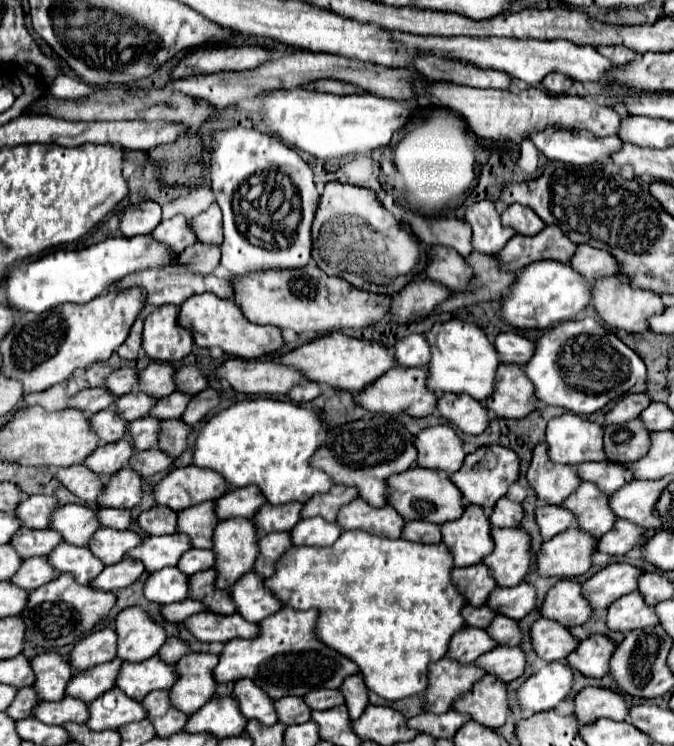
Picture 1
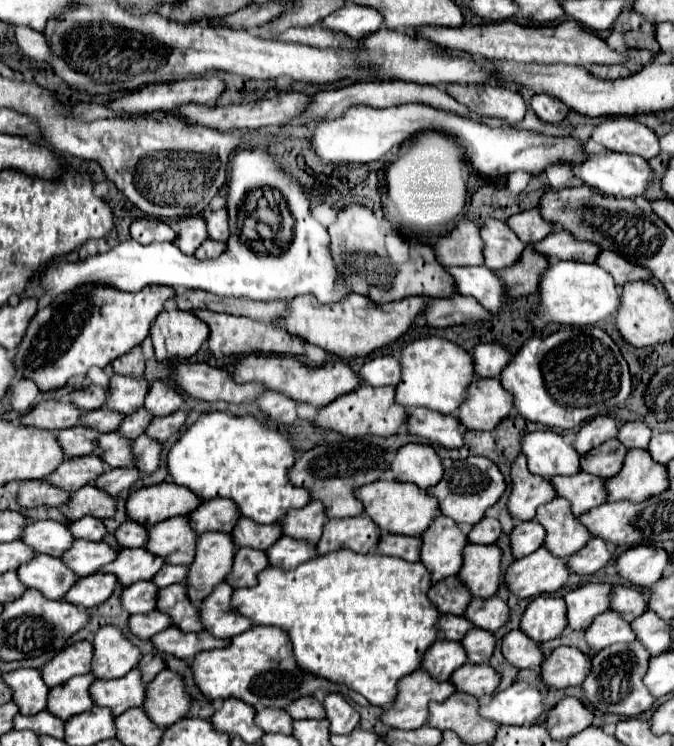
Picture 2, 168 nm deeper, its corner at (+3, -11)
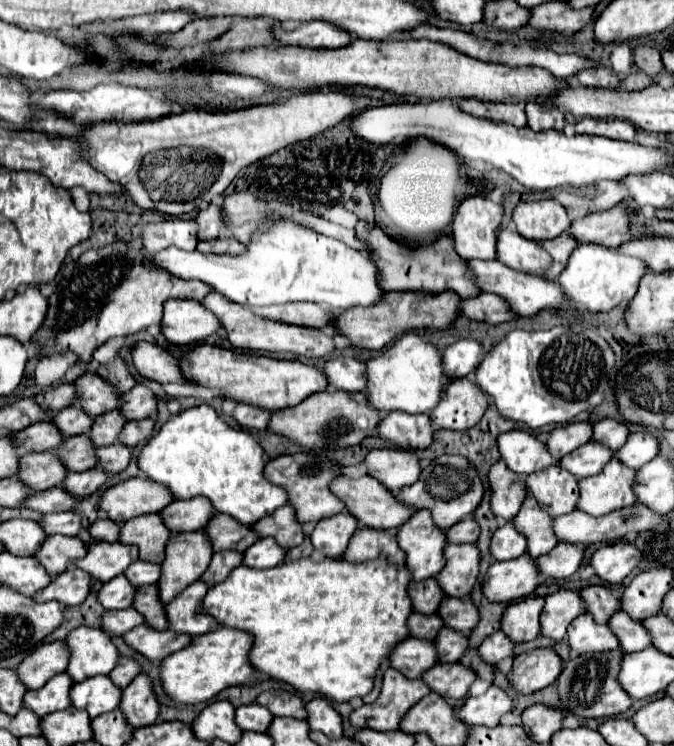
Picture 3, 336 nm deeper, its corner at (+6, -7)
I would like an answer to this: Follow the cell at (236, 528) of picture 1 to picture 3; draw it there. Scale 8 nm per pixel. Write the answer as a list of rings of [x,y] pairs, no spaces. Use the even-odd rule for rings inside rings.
[[[205,531],[171,535],[165,563],[161,565],[161,603],[173,601],[185,587],[199,581],[213,559],[213,547]]]

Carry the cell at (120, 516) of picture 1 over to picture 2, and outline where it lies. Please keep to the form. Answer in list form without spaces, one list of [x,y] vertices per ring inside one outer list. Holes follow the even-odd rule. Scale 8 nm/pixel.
[[[84,517],[80,521],[72,521],[68,523],[68,529],[72,531],[74,537],[86,539],[86,541],[100,541],[106,535],[106,527],[102,519],[96,519],[96,517]]]

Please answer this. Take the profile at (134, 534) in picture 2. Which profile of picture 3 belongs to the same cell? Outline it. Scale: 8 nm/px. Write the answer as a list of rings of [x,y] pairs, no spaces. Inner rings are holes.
[[[97,519],[89,527],[89,531],[95,541],[109,541],[109,543],[119,541],[119,535],[121,535],[121,527],[111,519]]]

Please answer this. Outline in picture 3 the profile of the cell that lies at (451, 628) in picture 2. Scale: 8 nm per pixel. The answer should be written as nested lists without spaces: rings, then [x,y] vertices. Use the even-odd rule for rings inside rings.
[[[413,613],[409,617],[409,629],[413,637],[421,637],[421,639],[435,639],[437,633],[443,627],[443,619],[439,615],[423,615],[423,613]]]

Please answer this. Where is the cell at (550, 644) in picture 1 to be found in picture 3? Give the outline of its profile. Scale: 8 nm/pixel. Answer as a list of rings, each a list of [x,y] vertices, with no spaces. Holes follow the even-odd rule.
[[[497,631],[497,633],[489,635],[489,637],[481,643],[479,655],[481,655],[487,663],[493,663],[493,665],[495,665],[495,663],[499,663],[499,661],[503,661],[503,659],[513,659],[513,657],[515,657],[513,649],[515,649],[515,643],[513,643],[503,631]]]

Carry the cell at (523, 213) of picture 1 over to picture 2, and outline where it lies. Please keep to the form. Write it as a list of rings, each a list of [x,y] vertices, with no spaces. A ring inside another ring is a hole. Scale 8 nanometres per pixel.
[[[528,209],[528,211],[512,215],[508,219],[508,225],[518,235],[518,239],[522,239],[526,245],[538,243],[540,239],[544,239],[546,235],[554,231],[554,223],[544,221],[538,209]]]

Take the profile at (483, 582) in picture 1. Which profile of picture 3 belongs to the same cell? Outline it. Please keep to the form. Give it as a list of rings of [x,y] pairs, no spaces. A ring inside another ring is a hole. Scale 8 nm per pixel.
[[[425,579],[425,581],[413,581],[409,585],[409,595],[411,595],[411,601],[415,605],[415,611],[419,613],[425,613],[425,615],[433,615],[437,613],[445,593],[443,589],[439,587],[437,579]]]

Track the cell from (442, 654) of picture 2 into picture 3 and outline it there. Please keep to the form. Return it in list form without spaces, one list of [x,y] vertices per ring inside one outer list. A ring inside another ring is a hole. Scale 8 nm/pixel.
[[[409,637],[405,643],[399,643],[389,657],[393,669],[401,671],[403,675],[409,675],[409,679],[421,677],[425,671],[429,671],[433,665],[439,663],[437,647],[435,643],[427,639]]]

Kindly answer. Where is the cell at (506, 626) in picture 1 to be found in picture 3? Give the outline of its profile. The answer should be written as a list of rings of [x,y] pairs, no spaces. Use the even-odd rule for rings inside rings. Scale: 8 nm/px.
[[[443,627],[439,631],[435,643],[437,643],[439,655],[441,655],[441,663],[457,663],[469,649],[469,637],[451,627]]]

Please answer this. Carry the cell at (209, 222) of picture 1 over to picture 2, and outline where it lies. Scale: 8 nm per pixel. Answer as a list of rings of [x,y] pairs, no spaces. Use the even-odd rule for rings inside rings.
[[[226,207],[224,209],[218,209],[218,211],[212,211],[206,217],[206,225],[208,225],[210,239],[228,241],[230,231],[228,231],[228,211],[226,211]]]

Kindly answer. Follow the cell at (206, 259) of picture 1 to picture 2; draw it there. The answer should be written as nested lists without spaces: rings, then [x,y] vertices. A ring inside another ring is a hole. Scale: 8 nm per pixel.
[[[206,239],[194,253],[194,257],[198,259],[214,259],[214,257],[220,257],[224,253],[224,247],[226,243],[216,243],[214,239]]]

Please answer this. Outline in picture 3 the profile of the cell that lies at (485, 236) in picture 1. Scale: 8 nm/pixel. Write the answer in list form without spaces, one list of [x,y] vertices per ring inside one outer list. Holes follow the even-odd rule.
[[[501,229],[497,235],[497,261],[515,271],[541,275],[549,267],[549,255],[541,251],[539,243],[521,237],[509,229]]]

